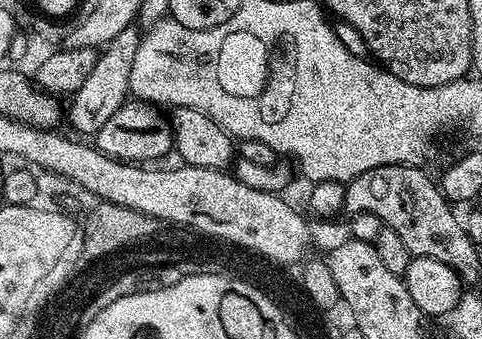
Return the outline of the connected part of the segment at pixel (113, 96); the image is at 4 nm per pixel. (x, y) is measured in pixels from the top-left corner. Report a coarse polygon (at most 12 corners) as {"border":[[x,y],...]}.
{"border":[[130,24],[70,99],[71,128],[94,138],[127,102],[142,40]]}

